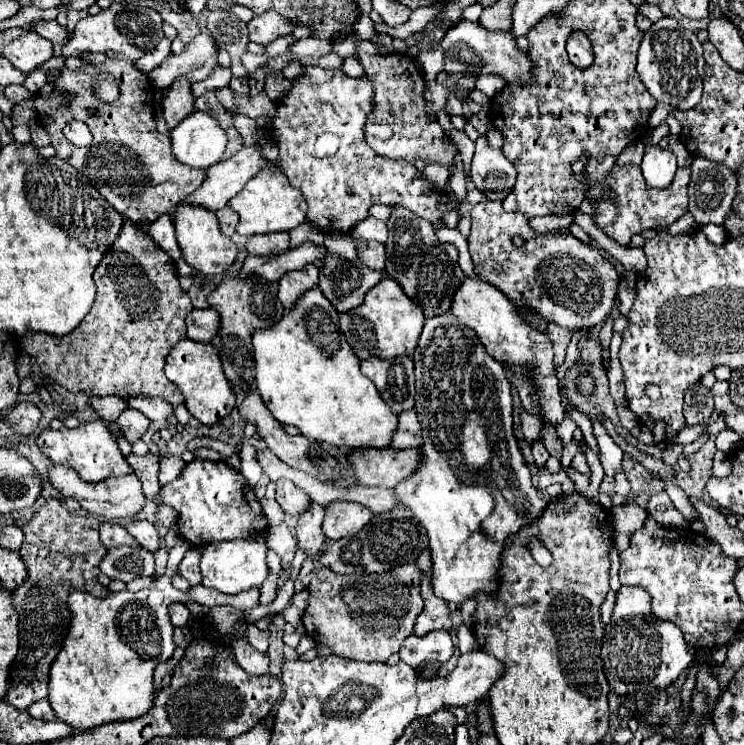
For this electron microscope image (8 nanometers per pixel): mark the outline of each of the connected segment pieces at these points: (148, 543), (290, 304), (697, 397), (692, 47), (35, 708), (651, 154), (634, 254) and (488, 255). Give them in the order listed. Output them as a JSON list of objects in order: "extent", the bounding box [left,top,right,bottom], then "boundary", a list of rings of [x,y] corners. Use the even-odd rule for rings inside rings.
[{"extent":[126,520,160,552],"boundary":[[[138,520],[138,522],[130,522],[126,528],[136,538],[136,542],[144,546],[148,552],[156,552],[160,548],[160,532],[156,530],[154,524]]]},{"extent":[278,264,318,310],"boundary":[[[306,264],[306,268],[286,272],[286,276],[280,278],[278,298],[284,304],[284,308],[290,310],[290,308],[294,308],[298,298],[302,298],[316,284],[318,284],[318,268],[314,264]]]},{"extent":[684,384,714,426],"boundary":[[[694,384],[694,388],[688,388],[684,394],[684,418],[688,426],[704,424],[710,420],[714,412],[714,396],[708,388],[702,388],[702,384]]]},{"extent":[636,18,704,110],"boundary":[[[662,18],[654,22],[642,38],[638,50],[638,68],[636,68],[646,90],[662,104],[688,110],[700,102],[702,96],[702,76],[704,76],[704,58],[702,44],[694,32],[682,28],[676,18]]]},{"extent":[28,700,54,722],"boundary":[[[38,700],[38,702],[30,704],[28,714],[30,714],[30,716],[34,716],[34,718],[38,718],[38,720],[46,720],[46,722],[54,720],[54,712],[50,710],[48,700]]]},{"extent":[642,134,676,188],"boundary":[[[648,134],[642,138],[644,140],[644,160],[642,160],[642,172],[646,178],[646,184],[650,188],[666,188],[670,186],[674,174],[676,174],[676,154],[666,148],[662,150],[660,146],[648,144]]]},{"extent":[604,240,646,272],"boundary":[[[608,240],[608,244],[604,246],[606,252],[610,256],[614,256],[626,270],[632,272],[642,272],[646,268],[646,256],[644,250],[640,247],[634,246],[620,246],[614,240]]]},{"extent":[468,200,620,330],"boundary":[[[482,200],[472,208],[472,232],[468,236],[468,244],[474,262],[474,272],[482,280],[504,292],[506,298],[512,300],[518,308],[530,308],[530,312],[538,312],[538,316],[542,316],[542,320],[546,322],[554,322],[570,330],[588,330],[600,324],[614,306],[620,282],[614,264],[590,244],[584,244],[574,238],[568,228],[538,234],[530,226],[528,216],[522,216],[518,212],[504,212],[502,202]],[[514,236],[524,238],[524,246],[514,246]]]}]

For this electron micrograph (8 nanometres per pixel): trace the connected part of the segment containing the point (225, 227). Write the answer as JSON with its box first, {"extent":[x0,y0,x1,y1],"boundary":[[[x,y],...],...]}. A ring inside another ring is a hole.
{"extent":[216,208,238,236],"boundary":[[[222,208],[216,212],[218,216],[218,224],[220,224],[220,230],[226,234],[226,236],[232,236],[236,232],[236,224],[238,224],[238,214],[232,210],[232,208]]]}

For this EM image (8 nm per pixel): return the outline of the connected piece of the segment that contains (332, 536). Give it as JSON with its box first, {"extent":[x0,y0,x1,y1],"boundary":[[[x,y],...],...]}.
{"extent":[322,502,372,540],"boundary":[[[330,502],[326,506],[322,532],[328,540],[340,540],[346,536],[354,536],[368,524],[370,518],[372,518],[372,512],[362,504]]]}

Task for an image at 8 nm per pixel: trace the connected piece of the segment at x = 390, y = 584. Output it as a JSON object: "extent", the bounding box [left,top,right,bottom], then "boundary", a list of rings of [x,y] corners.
{"extent":[302,564,424,662],"boundary":[[[416,564],[398,566],[384,574],[354,576],[338,576],[328,568],[320,568],[312,574],[308,592],[310,598],[302,616],[306,634],[314,642],[332,648],[334,654],[360,662],[386,662],[398,652],[424,608]]]}

